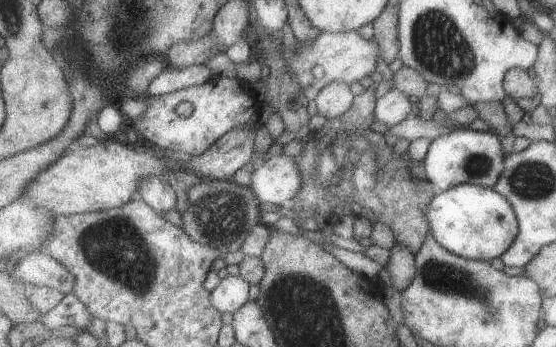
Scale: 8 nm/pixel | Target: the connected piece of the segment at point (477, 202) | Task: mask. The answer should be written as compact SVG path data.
M461 184L438 191L426 211L434 239L448 251L472 261L490 262L508 250L519 234L514 209L502 195L491 188Z

